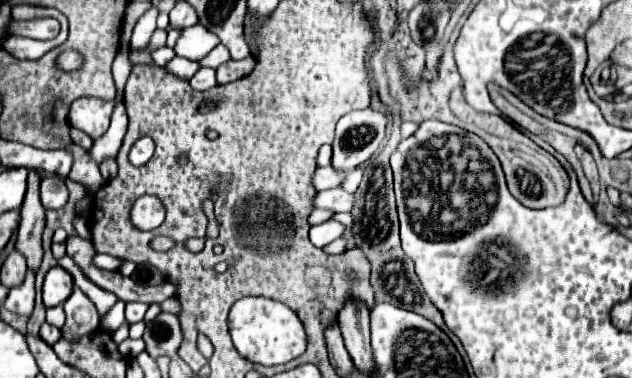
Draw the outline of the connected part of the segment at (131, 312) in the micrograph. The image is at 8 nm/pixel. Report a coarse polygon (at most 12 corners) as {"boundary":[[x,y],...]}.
{"boundary":[[126,303],[126,321],[138,323],[148,311],[146,303]]}

